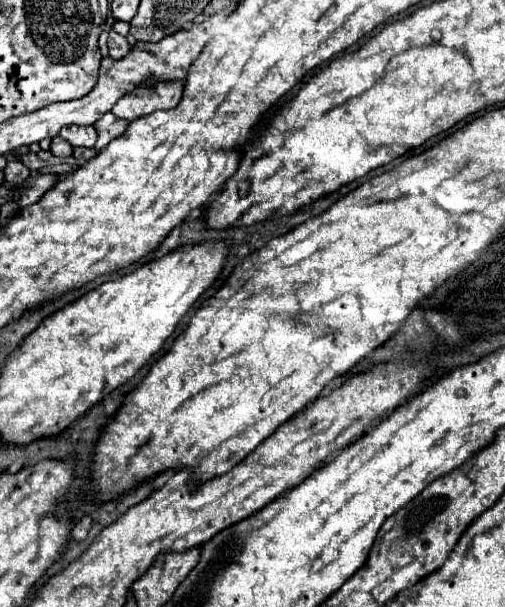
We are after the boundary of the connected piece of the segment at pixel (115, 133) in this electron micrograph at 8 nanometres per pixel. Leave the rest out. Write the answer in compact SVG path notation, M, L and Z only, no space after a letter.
M108 112L106 116L102 116L98 120L98 124L94 124L96 132L98 132L98 142L96 142L96 150L102 150L104 146L108 146L114 138L118 138L120 134L124 134L126 130L126 120L118 120L112 112Z

